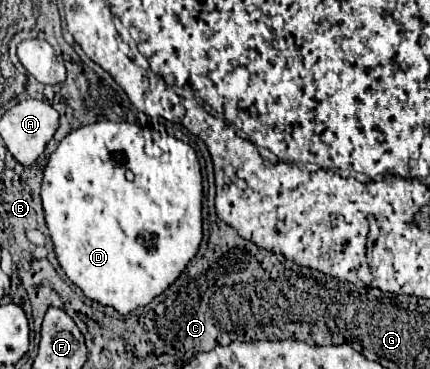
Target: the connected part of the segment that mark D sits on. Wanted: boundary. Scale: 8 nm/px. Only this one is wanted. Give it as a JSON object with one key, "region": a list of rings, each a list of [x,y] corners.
{"region":[[[136,120],[135,123],[115,123],[115,121],[97,121],[79,129],[69,131],[65,139],[57,145],[57,149],[49,155],[49,161],[43,171],[43,185],[41,185],[41,201],[43,201],[43,211],[45,211],[45,221],[55,245],[57,259],[65,271],[65,275],[79,287],[83,293],[107,307],[113,307],[121,315],[133,313],[137,307],[147,305],[153,297],[161,295],[185,269],[189,259],[197,253],[199,243],[203,239],[201,231],[201,209],[203,209],[203,185],[201,185],[201,167],[197,161],[197,155],[193,147],[185,145],[183,141],[171,135],[166,135],[162,139],[158,131],[150,126],[151,131],[142,129]]]}

